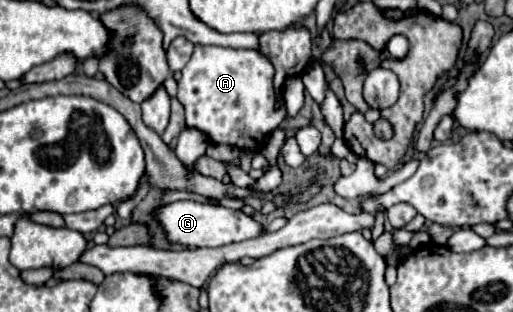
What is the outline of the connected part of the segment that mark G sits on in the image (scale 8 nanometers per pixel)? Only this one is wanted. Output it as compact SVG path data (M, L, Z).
M178 200L172 204L164 204L152 212L154 220L162 226L166 238L170 244L180 244L180 246L224 246L232 242L242 242L248 238L256 238L262 234L262 226L254 222L250 216L242 214L240 210L230 210L222 206L212 206L212 204L200 204L194 200Z

